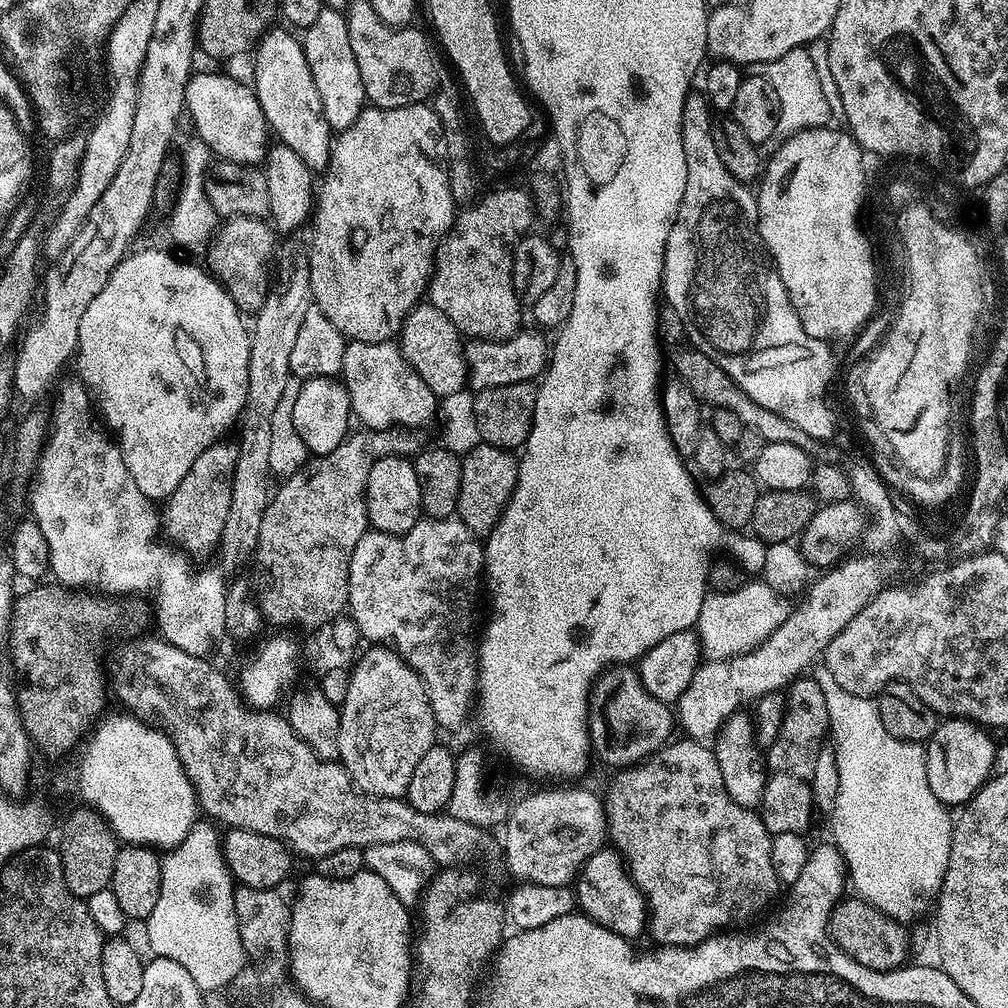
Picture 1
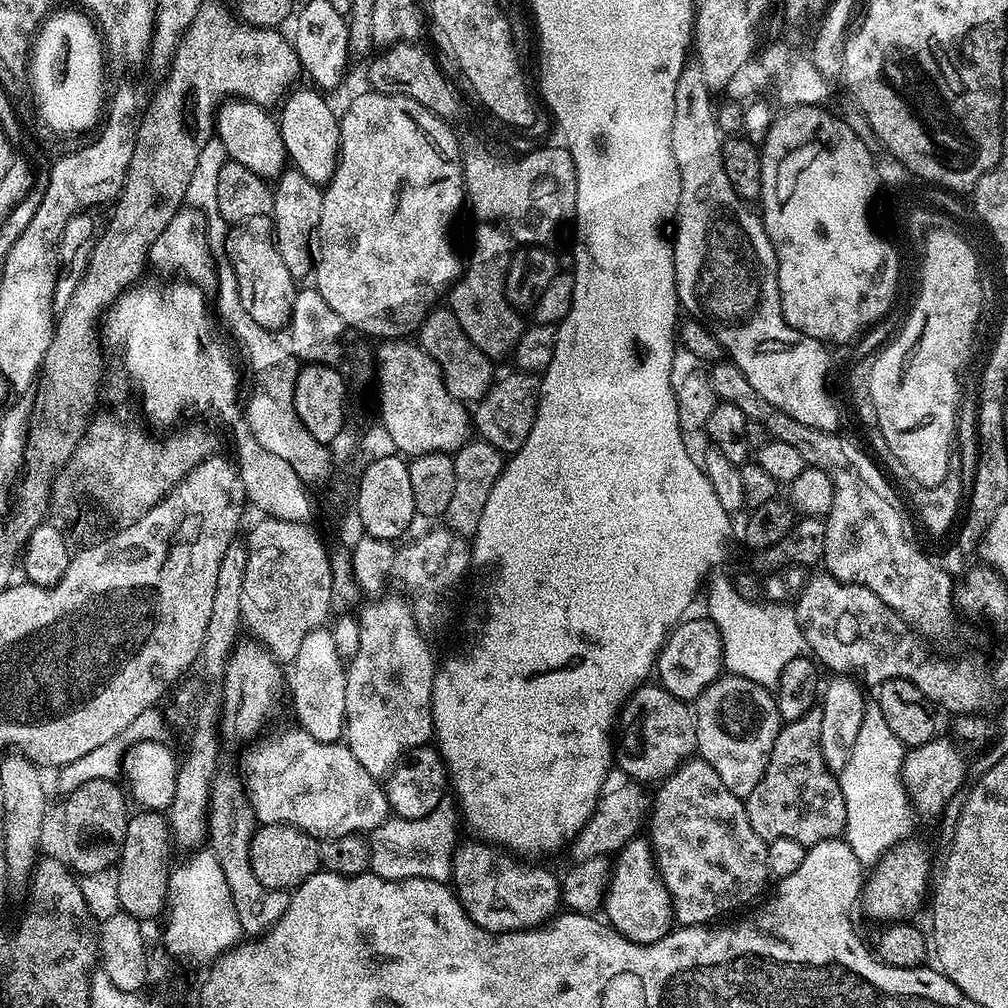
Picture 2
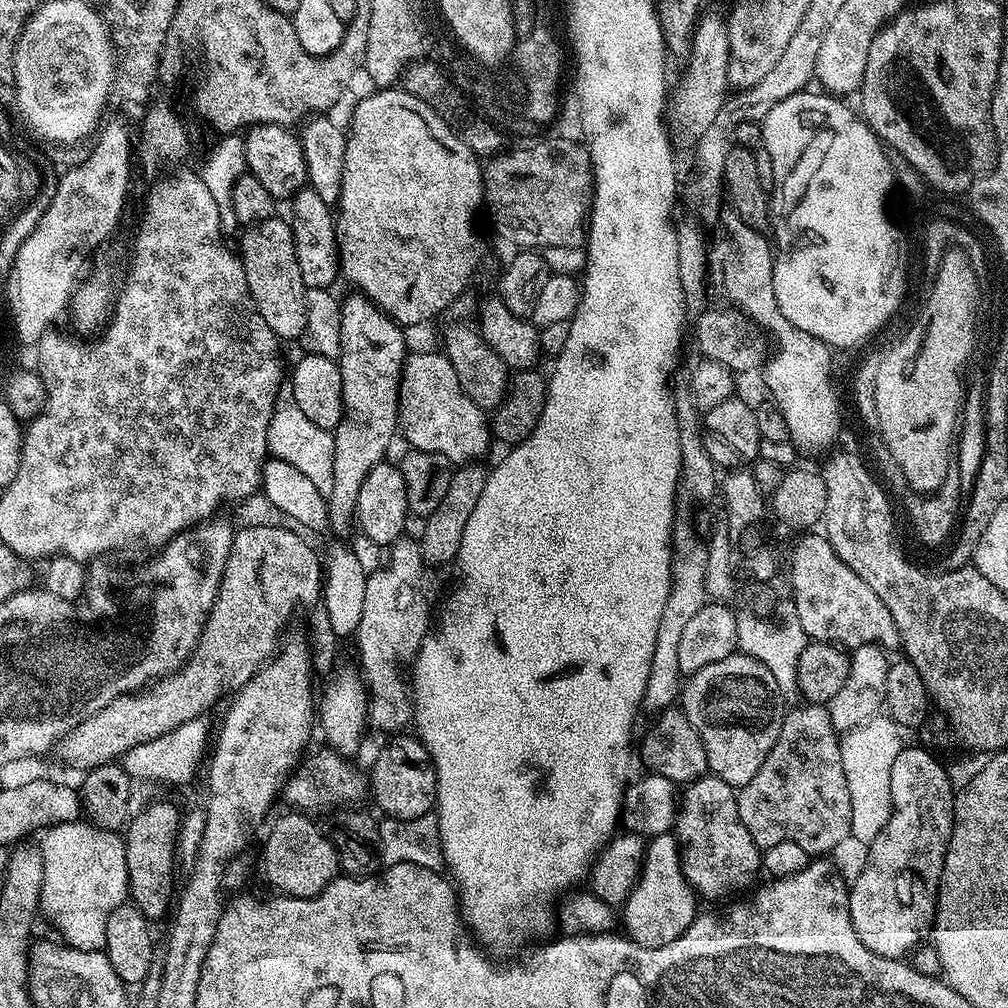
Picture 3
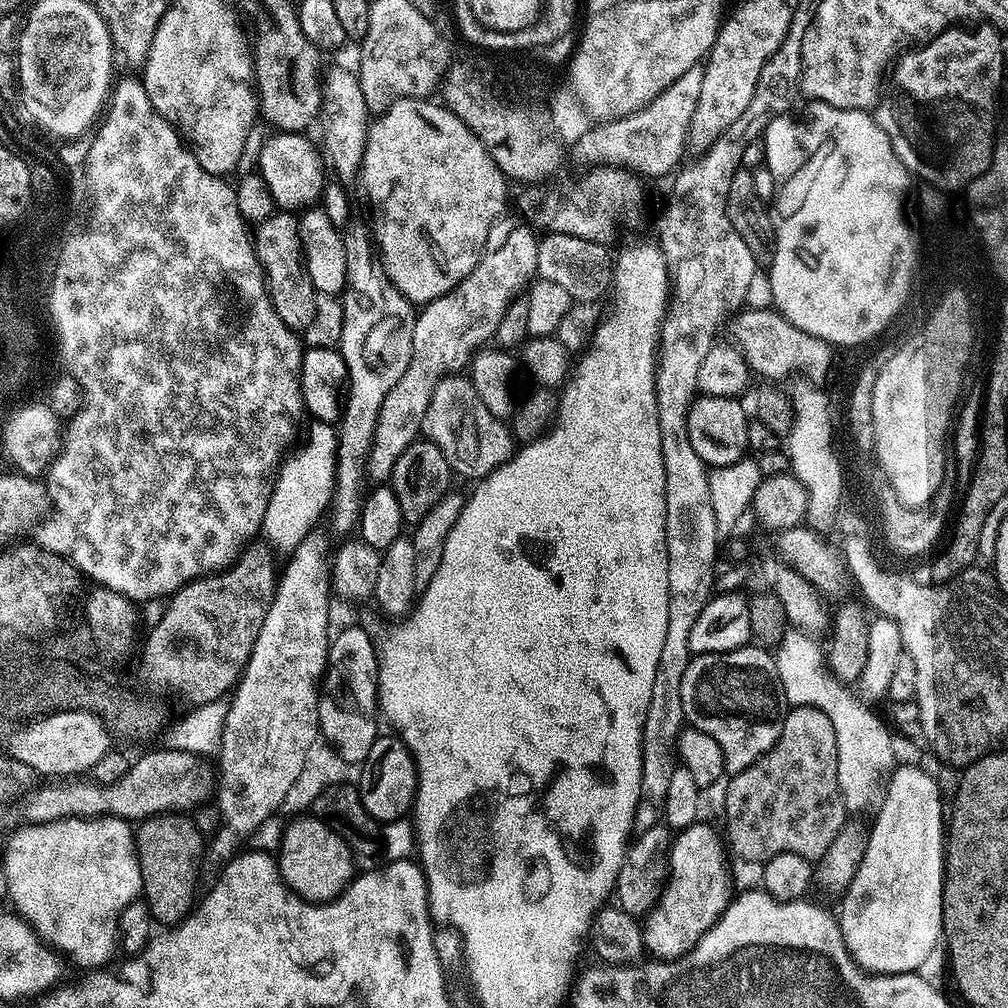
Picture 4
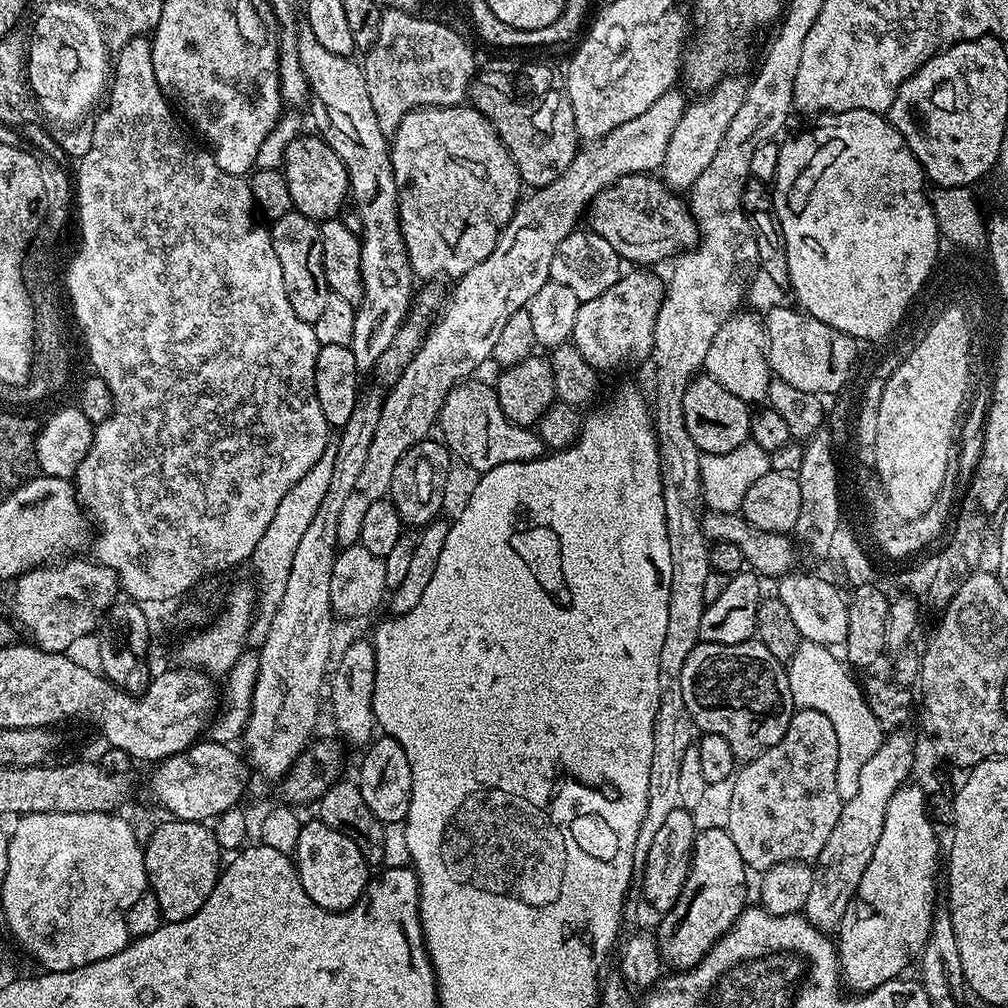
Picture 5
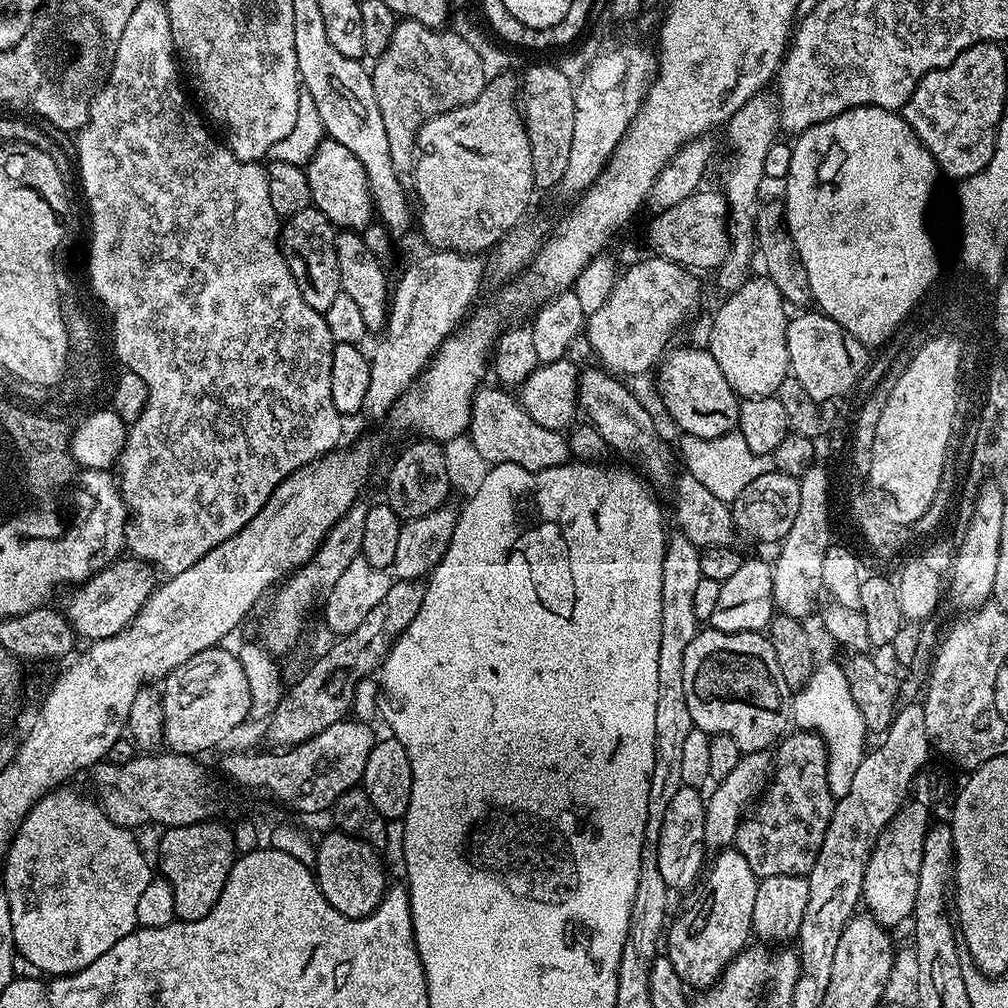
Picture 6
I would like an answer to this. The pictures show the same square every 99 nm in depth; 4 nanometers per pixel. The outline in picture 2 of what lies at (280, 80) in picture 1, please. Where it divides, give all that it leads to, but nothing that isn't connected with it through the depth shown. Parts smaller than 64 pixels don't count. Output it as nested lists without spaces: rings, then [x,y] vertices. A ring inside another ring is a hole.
[[[293,87],[285,95],[278,108],[278,123],[282,142],[288,151],[291,167],[306,174],[306,178],[310,178],[310,182],[323,186],[330,182],[330,178],[334,176],[334,170],[338,166],[340,121],[337,113],[332,113],[331,106],[320,97],[323,95],[315,87],[300,87]]]

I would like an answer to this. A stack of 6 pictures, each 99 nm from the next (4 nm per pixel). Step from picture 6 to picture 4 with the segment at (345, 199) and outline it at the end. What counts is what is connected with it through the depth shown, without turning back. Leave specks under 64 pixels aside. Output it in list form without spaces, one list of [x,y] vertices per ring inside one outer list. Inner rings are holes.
[[[277,131],[272,135],[269,135],[261,146],[258,171],[266,186],[270,186],[270,194],[274,198],[277,209],[296,214],[313,207],[323,197],[326,183],[324,177],[326,164],[322,159],[321,149],[317,145],[316,149],[307,140],[307,135],[299,132]]]

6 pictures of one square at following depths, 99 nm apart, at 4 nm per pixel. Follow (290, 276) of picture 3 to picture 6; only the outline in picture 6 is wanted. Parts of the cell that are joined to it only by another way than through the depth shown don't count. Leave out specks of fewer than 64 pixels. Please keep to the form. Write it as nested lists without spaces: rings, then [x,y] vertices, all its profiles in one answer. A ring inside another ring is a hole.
[[[311,206],[287,217],[280,229],[280,249],[290,266],[290,274],[294,274],[294,282],[298,282],[298,290],[306,306],[323,313],[330,310],[334,298],[338,298],[342,290],[340,263],[336,253],[336,233],[337,229],[326,218],[326,214]]]

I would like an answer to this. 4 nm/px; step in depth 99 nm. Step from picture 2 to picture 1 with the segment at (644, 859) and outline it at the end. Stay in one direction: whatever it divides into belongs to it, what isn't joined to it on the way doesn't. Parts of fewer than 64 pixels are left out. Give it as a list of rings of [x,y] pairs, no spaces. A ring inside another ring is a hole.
[[[603,846],[580,868],[574,880],[574,891],[579,911],[598,922],[606,930],[625,938],[645,935],[649,923],[648,905],[639,886],[628,875],[624,857],[615,847]]]

